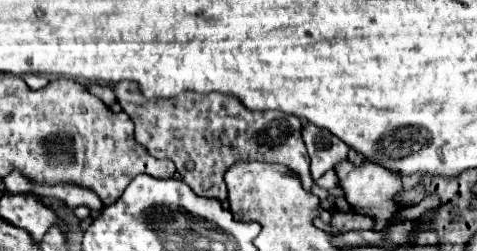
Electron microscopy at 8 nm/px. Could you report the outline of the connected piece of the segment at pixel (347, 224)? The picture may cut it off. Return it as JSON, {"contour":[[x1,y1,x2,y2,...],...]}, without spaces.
{"contour":[[333,211,331,213,331,221,325,223,319,217,315,219,315,227,325,229,325,231,335,231,335,233,343,233,343,231,353,231,353,229,371,229,375,227,375,221,371,217,359,215,359,213,343,213,343,211]]}

